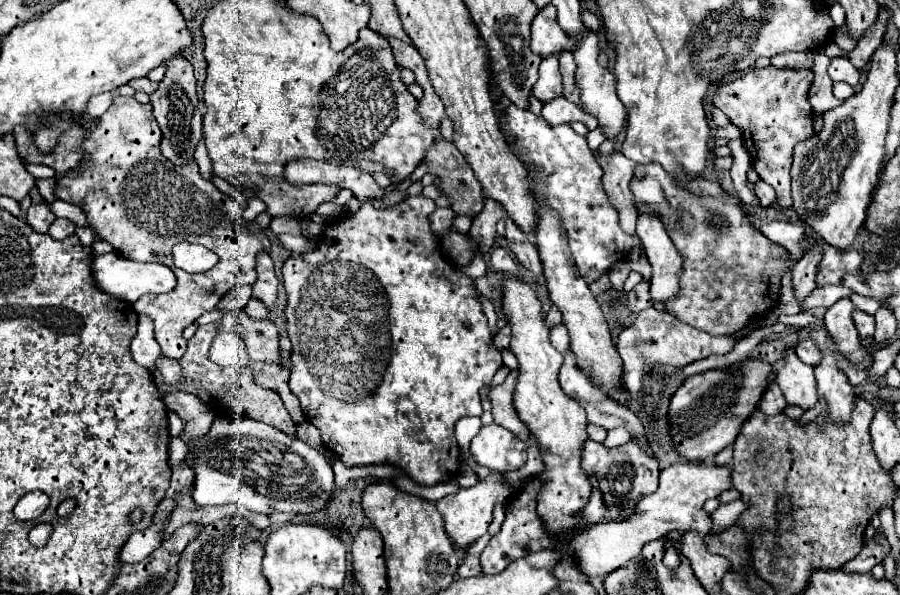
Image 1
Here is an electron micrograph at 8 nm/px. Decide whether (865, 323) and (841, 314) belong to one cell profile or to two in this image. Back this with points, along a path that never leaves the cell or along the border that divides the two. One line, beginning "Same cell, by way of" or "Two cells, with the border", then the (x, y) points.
Two cells, with the border (856, 309), (853, 312), (852, 319), (855, 323), (855, 326), (857, 327), (860, 341), (863, 343)

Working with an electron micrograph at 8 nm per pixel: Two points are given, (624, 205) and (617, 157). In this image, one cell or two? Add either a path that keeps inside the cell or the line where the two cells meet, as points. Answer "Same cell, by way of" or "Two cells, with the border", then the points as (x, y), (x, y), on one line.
Same cell, by way of (613, 188)

